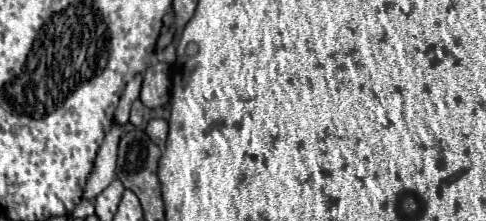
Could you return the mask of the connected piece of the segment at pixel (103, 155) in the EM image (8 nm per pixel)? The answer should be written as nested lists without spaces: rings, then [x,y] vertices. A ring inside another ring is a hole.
[[[112,122],[112,128],[108,130],[104,144],[98,150],[98,156],[96,156],[92,174],[86,182],[82,198],[86,198],[86,200],[96,198],[114,180],[114,176],[116,176],[116,172],[114,172],[116,170],[116,150],[118,150],[118,140],[120,140],[122,132],[124,132],[124,126],[118,122]]]

